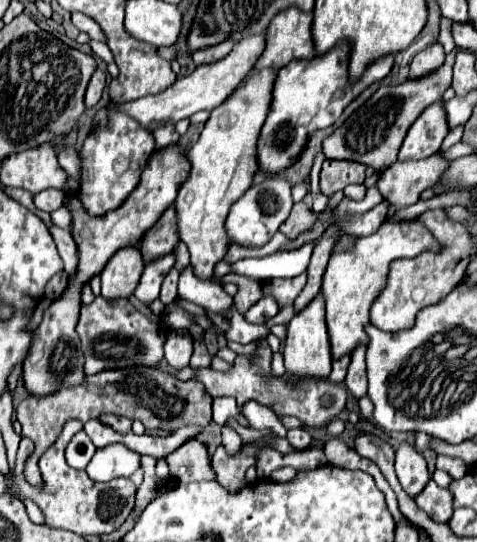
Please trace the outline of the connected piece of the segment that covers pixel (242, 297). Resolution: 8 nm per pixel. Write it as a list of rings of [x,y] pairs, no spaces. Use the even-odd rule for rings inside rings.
[[[233,273],[225,275],[221,281],[237,285],[235,305],[237,305],[239,313],[245,313],[255,301],[261,299],[261,285],[259,285],[259,281],[253,281],[253,279],[243,277],[243,275],[233,275]]]

